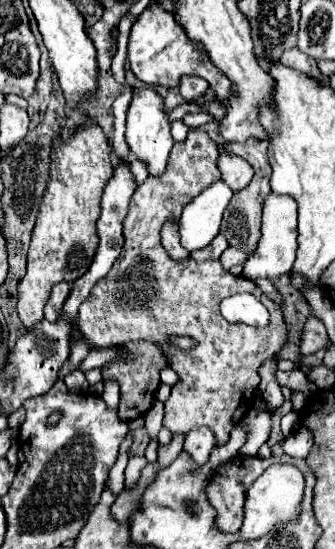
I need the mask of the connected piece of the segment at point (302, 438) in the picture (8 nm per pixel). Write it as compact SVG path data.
M303 424L299 426L299 430L295 434L285 438L285 442L283 442L285 454L295 456L295 458L305 458L311 452L311 446L313 446L313 434Z

